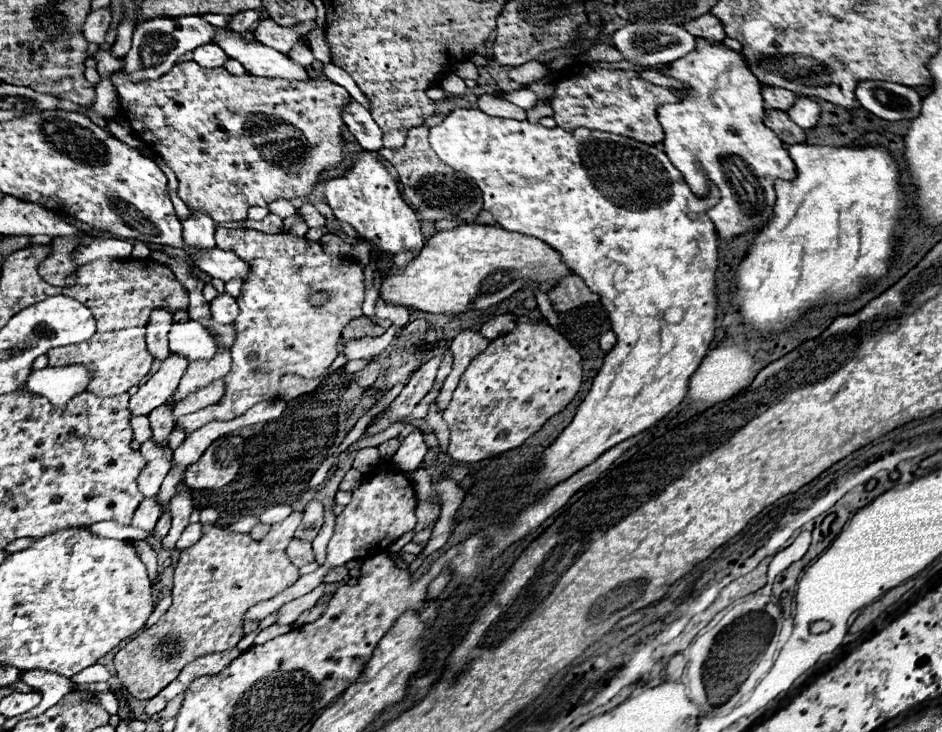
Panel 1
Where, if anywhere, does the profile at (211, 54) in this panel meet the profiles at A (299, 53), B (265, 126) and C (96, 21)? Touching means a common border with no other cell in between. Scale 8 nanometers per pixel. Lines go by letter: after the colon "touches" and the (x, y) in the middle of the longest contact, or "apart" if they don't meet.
A: apart
B: touches (205, 67)
C: apart

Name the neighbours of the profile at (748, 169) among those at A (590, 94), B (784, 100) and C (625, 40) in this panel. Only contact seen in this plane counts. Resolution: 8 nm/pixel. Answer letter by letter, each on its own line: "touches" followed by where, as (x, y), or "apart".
A: touches (658, 118)
B: touches (762, 96)
C: touches (688, 54)

